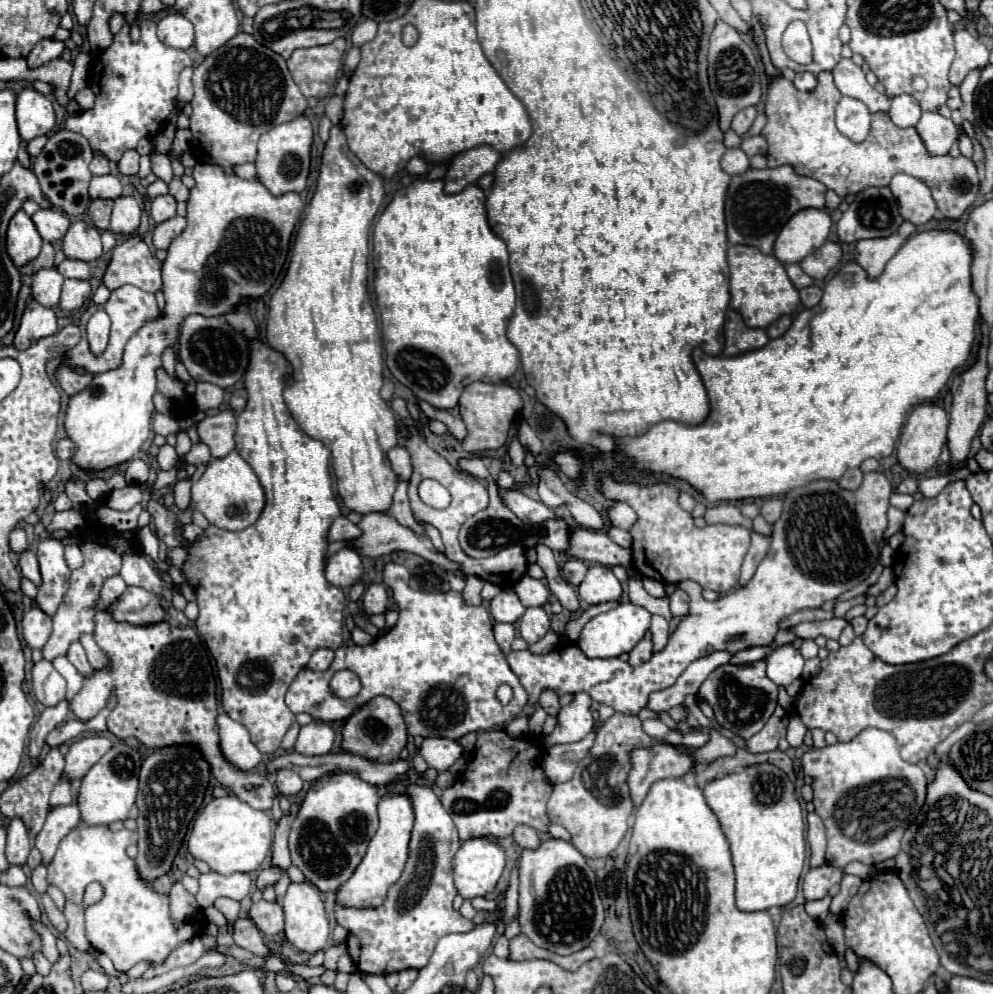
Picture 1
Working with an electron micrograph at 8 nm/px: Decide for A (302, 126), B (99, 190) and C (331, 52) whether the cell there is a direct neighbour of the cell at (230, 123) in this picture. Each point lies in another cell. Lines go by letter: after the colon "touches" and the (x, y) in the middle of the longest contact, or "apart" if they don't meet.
A: touches (270, 129)
B: apart
C: touches (294, 80)

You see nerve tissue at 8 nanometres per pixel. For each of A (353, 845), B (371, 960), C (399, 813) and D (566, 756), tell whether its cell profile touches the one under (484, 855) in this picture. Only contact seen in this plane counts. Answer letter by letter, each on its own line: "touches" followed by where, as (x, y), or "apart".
A: apart
B: touches (453, 869)
C: apart
D: apart

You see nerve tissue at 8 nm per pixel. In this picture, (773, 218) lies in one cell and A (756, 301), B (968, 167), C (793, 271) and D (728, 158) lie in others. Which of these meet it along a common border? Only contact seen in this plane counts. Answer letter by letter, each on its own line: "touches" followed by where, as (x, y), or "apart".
A: touches (753, 246)
B: touches (798, 174)
C: apart
D: touches (740, 173)

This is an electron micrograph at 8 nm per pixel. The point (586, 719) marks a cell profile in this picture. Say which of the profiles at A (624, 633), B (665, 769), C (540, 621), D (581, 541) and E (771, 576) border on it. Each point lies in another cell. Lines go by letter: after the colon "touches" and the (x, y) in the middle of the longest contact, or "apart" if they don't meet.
A: apart
B: apart
C: apart
D: apart
E: touches (586, 693)

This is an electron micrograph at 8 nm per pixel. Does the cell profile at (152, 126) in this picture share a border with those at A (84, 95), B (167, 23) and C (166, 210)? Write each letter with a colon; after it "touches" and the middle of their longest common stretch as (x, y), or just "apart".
A: touches (94, 100)
B: touches (165, 43)
C: apart

